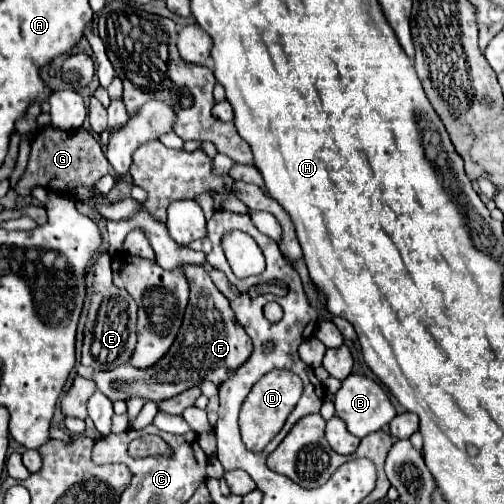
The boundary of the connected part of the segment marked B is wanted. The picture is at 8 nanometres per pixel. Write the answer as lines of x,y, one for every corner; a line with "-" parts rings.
348,375
342,381
340,391
334,395
334,405
336,405
336,415
346,423
348,431
356,437
366,437
374,431
384,429
390,423
390,419
396,415
394,405
390,403
384,389
376,381
364,375

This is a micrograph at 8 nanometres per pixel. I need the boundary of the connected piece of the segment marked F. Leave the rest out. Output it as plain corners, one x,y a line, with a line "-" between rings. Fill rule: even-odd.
186,267
186,279
190,283
190,303
184,313
182,331
178,331
170,351
144,371
128,365
120,365
112,371
94,371
96,387
110,399
110,401
126,401
130,397
142,397
146,401
166,401
182,391
202,383
214,381
222,383
234,369
244,363
252,353
252,341
246,335
244,327
236,323
236,317
230,309
228,299
216,291
210,275
204,267

